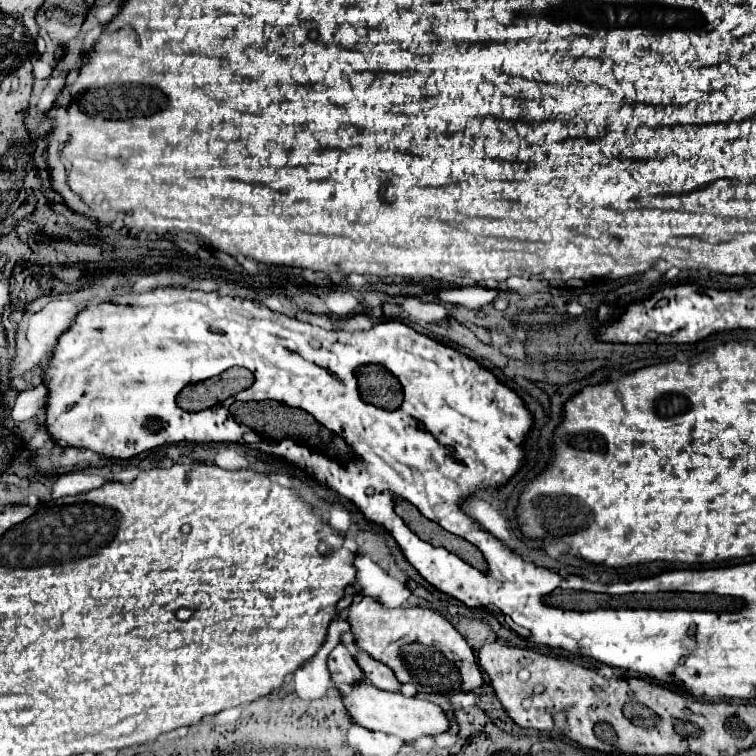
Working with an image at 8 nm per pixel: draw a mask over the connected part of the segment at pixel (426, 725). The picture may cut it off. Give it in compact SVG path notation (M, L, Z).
M361 681L361 685L353 685L353 689L341 691L341 699L355 723L359 723L361 727L371 729L371 731L395 735L403 741L411 741L421 735L437 735L437 733L443 733L449 729L449 721L441 707L437 707L429 701L415 699L415 697L405 697L397 691L381 691L373 685L369 685L367 681Z

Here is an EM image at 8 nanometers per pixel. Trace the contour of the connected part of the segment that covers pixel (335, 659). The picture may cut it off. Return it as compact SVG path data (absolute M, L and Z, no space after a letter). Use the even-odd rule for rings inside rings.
M339 643L327 657L327 667L331 673L331 679L335 685L353 685L355 681L363 679L361 669L357 667L355 659L351 657L351 653L347 651L347 647L343 643Z

